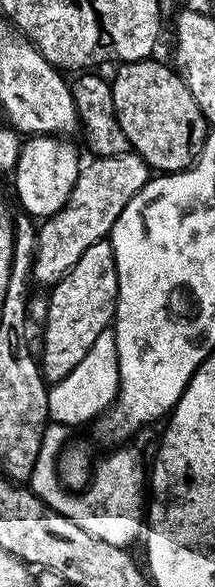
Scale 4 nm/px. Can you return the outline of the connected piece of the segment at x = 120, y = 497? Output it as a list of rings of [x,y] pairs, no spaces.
[[[49,422],[46,424],[43,441],[40,442],[39,457],[36,458],[35,469],[29,480],[29,488],[55,512],[86,530],[91,537],[106,541],[107,545],[116,548],[130,548],[136,537],[140,538],[145,531],[145,496],[147,489],[147,473],[143,471],[140,455],[128,447],[119,447],[94,466],[90,483],[82,492],[70,492],[65,488],[57,475],[57,459],[68,444],[66,425]]]

